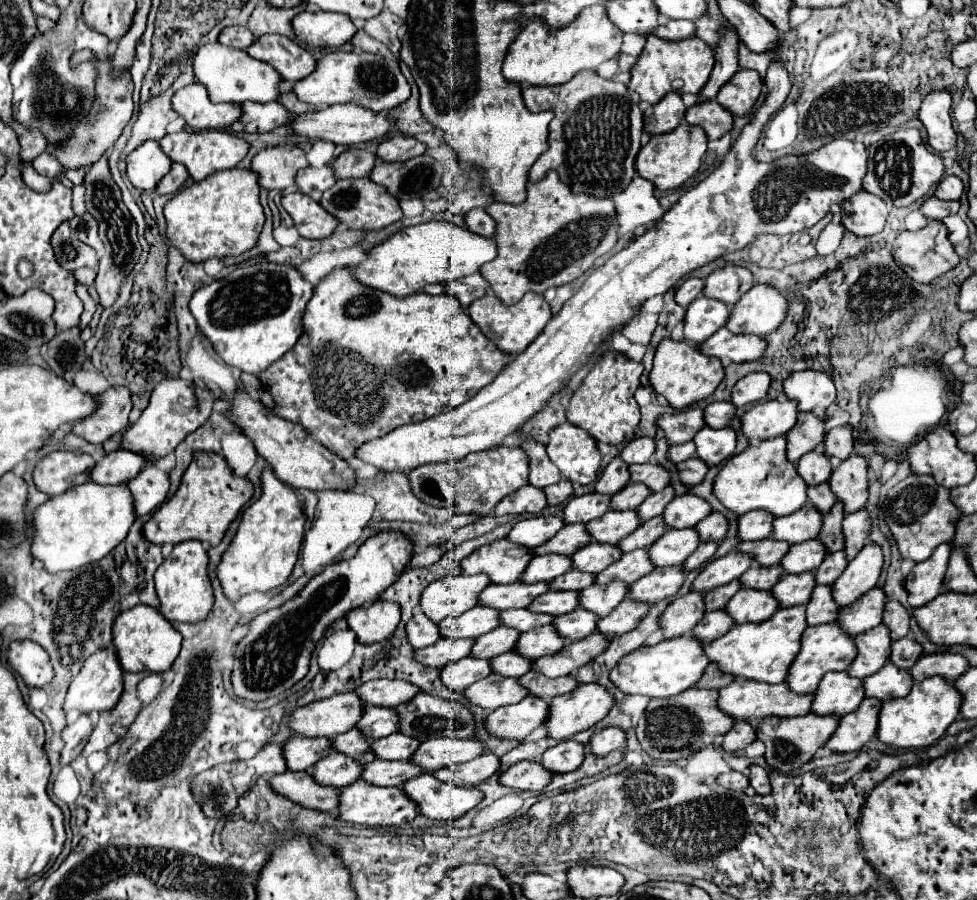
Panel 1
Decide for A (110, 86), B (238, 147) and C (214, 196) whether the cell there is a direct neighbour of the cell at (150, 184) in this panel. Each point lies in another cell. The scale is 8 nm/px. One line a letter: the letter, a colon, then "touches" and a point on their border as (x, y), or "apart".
A: apart
B: touches (165, 152)
C: apart

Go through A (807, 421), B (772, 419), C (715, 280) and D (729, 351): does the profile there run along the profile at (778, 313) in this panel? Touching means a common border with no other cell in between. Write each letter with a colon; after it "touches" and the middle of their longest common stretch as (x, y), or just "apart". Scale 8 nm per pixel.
A: apart
B: apart
C: touches (743, 294)
D: touches (744, 333)

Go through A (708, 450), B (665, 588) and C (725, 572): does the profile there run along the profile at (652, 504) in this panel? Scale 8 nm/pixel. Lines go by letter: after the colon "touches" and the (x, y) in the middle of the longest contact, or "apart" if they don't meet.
A: apart
B: apart
C: apart

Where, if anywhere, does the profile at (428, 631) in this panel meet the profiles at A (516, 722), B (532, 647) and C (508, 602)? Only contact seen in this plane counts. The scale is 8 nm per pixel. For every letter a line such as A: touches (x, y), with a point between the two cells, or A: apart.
A: apart
B: apart
C: apart

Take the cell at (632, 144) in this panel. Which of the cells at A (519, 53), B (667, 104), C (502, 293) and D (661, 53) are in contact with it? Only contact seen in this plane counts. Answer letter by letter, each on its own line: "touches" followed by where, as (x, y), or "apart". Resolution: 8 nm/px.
A: touches (559, 83)
B: touches (642, 121)
C: touches (569, 185)
D: touches (630, 90)

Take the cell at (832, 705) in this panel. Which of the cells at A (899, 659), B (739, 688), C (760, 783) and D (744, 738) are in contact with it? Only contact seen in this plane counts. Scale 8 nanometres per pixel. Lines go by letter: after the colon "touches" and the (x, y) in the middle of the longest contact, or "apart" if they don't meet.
A: apart
B: touches (811, 703)
C: apart
D: apart

